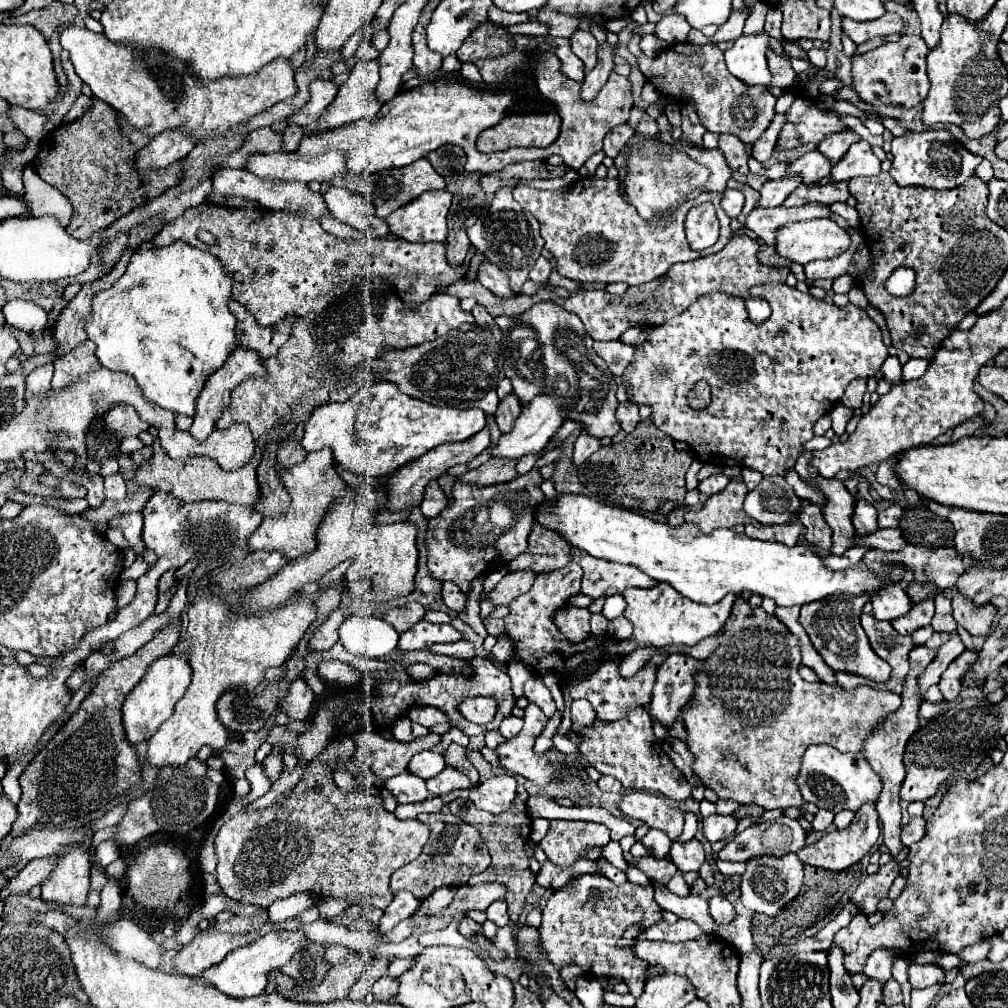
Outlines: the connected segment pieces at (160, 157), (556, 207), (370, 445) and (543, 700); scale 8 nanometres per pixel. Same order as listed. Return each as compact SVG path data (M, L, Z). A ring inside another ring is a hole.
M182 128L166 130L154 136L148 146L138 150L136 166L138 168L164 168L188 156L192 148L194 148L194 142Z
M582 178L578 182L574 182L568 188L562 190L536 190L536 188L516 188L514 190L514 198L516 202L532 212L536 216L536 220L540 222L540 234L544 238L544 248L550 250L556 260L558 260L558 272L570 280L576 282L625 282L629 286L638 286L643 283L656 280L660 274L666 274L668 268L676 262L686 262L686 260L696 260L700 256L708 256L718 252L720 248L726 246L726 242L730 240L730 218L728 214L722 210L720 206L720 198L722 194L716 192L702 192L698 198L694 200L686 200L684 204L680 204L672 214L668 216L654 216L650 220L644 220L638 216L636 208L632 204L628 204L624 192L622 192L622 184L620 180L610 180L610 178ZM700 202L712 202L720 220L720 240L704 250L692 250L684 238L684 218L688 214L688 210Z
M380 380L362 388L348 402L326 402L318 406L304 426L302 446L316 452L328 446L336 462L354 474L388 476L406 462L420 458L430 448L444 442L462 442L486 426L486 414L478 408L440 408L406 396L394 382Z
M532 676L532 678L524 684L524 696L526 696L530 702L538 704L540 710L542 710L546 716L552 716L552 714L556 712L556 702L554 702L550 690L544 686L542 678Z

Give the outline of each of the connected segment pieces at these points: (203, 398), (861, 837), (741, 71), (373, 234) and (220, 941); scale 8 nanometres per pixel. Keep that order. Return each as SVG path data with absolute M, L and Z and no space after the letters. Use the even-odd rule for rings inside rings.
M234 350L232 356L224 362L224 366L222 366L218 372L214 372L214 374L208 378L208 382L204 384L204 388L202 388L198 400L196 400L196 416L194 416L194 424L192 424L192 428L190 428L190 434L192 434L196 440L206 440L206 438L210 436L210 432L214 430L214 422L220 418L222 408L228 406L228 402L230 402L230 392L232 392L242 380L246 380L246 378L250 378L250 376L264 376L264 374L266 374L266 372L264 372L264 366L262 366L262 358L260 358L256 352L252 352L252 350Z
M866 802L860 806L860 810L856 812L856 816L848 828L824 834L818 842L808 844L802 850L798 850L796 856L800 858L800 862L810 864L810 866L818 866L818 868L826 868L826 870L846 870L852 864L860 862L864 858L864 854L868 854L872 850L872 846L878 842L878 836L880 836L880 824L878 824L876 802Z
M766 30L758 34L740 34L734 40L734 46L724 52L726 66L730 74L740 78L742 82L768 86L772 80L766 58L768 50L770 50L770 36Z
M332 186L324 194L326 206L330 214L340 220L342 224L348 224L370 238L386 238L388 236L388 224L376 216L376 210L368 198L362 194L350 192L346 188L336 188Z
M200 932L190 944L186 944L176 954L176 972L186 976L198 976L206 968L224 960L228 952L234 948L250 944L252 938L242 934L226 934L226 932Z

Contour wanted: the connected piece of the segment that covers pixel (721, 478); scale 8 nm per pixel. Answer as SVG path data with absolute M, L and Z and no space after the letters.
M720 472L720 474L708 476L706 480L702 480L702 482L698 484L698 488L700 488L700 492L704 492L704 494L712 496L712 494L716 494L716 492L724 490L724 488L728 486L728 482L730 482L730 478L728 478L728 476L724 476L724 474Z

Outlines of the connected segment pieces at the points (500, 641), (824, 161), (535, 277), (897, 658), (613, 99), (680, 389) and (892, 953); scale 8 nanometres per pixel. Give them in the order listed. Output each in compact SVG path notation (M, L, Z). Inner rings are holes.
M506 633L498 637L496 644L492 648L492 653L499 662L505 664L510 662L513 653L513 642Z
M810 150L790 164L788 176L800 174L804 178L804 184L810 186L810 184L816 184L818 180L826 178L830 174L830 170L832 170L832 162L818 150Z
M540 256L540 258L536 260L536 264L532 266L532 270L530 270L530 280L536 282L536 284L540 284L540 286L542 286L542 284L548 284L550 272L552 272L552 268L550 268L548 260L546 260L544 256Z
M862 614L862 628L874 648L874 652L892 666L892 676L886 682L884 690L902 692L902 682L908 674L908 652L910 638L896 634L890 622L880 622L874 616Z
M538 52L538 56L534 56L534 64L532 70L536 74L536 84L538 90L556 104L558 114L562 116L561 130L556 142L550 146L550 154L542 154L542 156L532 156L532 158L524 158L524 160L546 160L552 154L560 154L564 164L570 166L572 170L578 170L594 152L602 150L602 140L604 136L620 124L628 122L630 110L632 110L632 90L630 90L630 80L624 76L618 76L616 72L610 72L608 82L602 86L598 96L590 102L582 100L580 90L582 90L582 82L576 82L572 78L568 78L562 72L560 60L556 58L554 52Z
M784 282L756 286L750 290L750 296L766 298L770 304L772 316L766 322L754 324L748 318L746 300L740 296L706 294L680 316L650 330L648 342L638 346L634 362L622 374L622 382L630 400L650 404L654 424L674 440L688 442L694 456L704 464L720 468L740 466L758 470L764 476L782 476L784 470L794 466L802 444L814 436L814 422L840 402L852 380L876 376L888 356L888 348L882 342L878 324L854 304L840 308ZM698 380L706 380L712 386L712 402L704 410L692 410L686 404L686 394Z
M892 948L874 950L874 952L868 956L866 964L864 964L864 974L866 974L868 978L876 978L876 980L880 980L880 982L888 982L888 980L892 978L892 964L894 964L894 960L898 960L898 958L910 962L910 956L908 956L908 954L896 952L896 950L892 950Z

